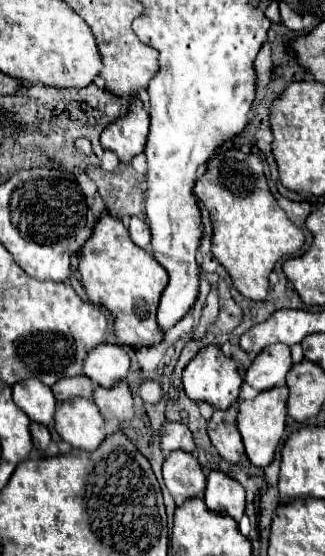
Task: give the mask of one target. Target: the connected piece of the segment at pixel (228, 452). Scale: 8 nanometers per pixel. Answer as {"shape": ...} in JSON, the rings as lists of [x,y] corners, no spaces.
{"shape":[[[238,404],[230,406],[228,410],[216,410],[208,424],[208,436],[212,440],[212,446],[230,464],[238,464],[244,456],[244,444],[236,426],[236,416]]]}

